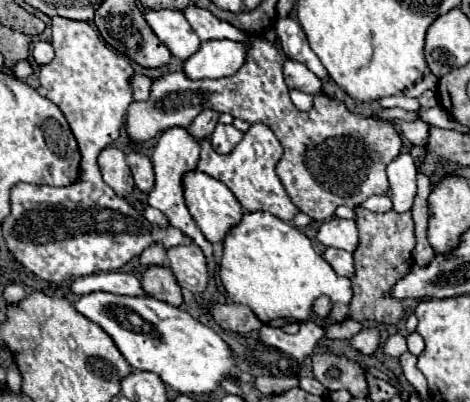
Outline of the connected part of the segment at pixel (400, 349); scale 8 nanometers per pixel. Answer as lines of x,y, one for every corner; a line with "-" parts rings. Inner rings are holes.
392,334
388,340
386,340
386,344
384,344
384,352
386,354
390,354
390,356
400,356
400,354
404,354
408,348
406,348
406,336
402,336
402,334

